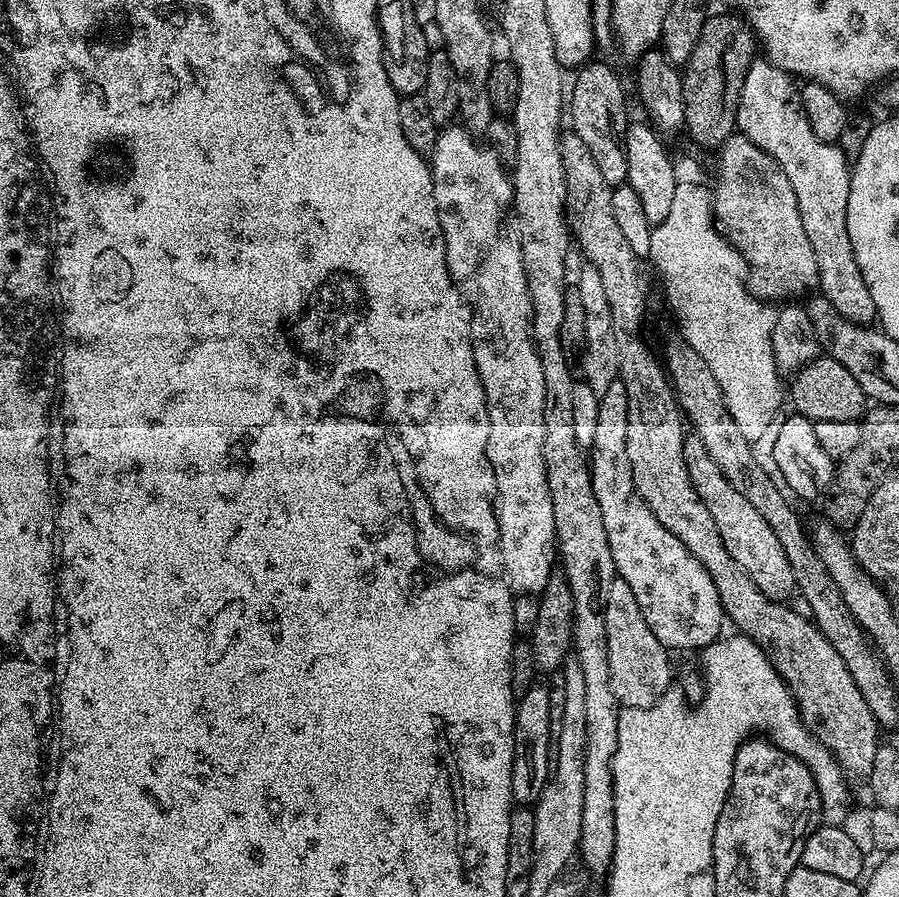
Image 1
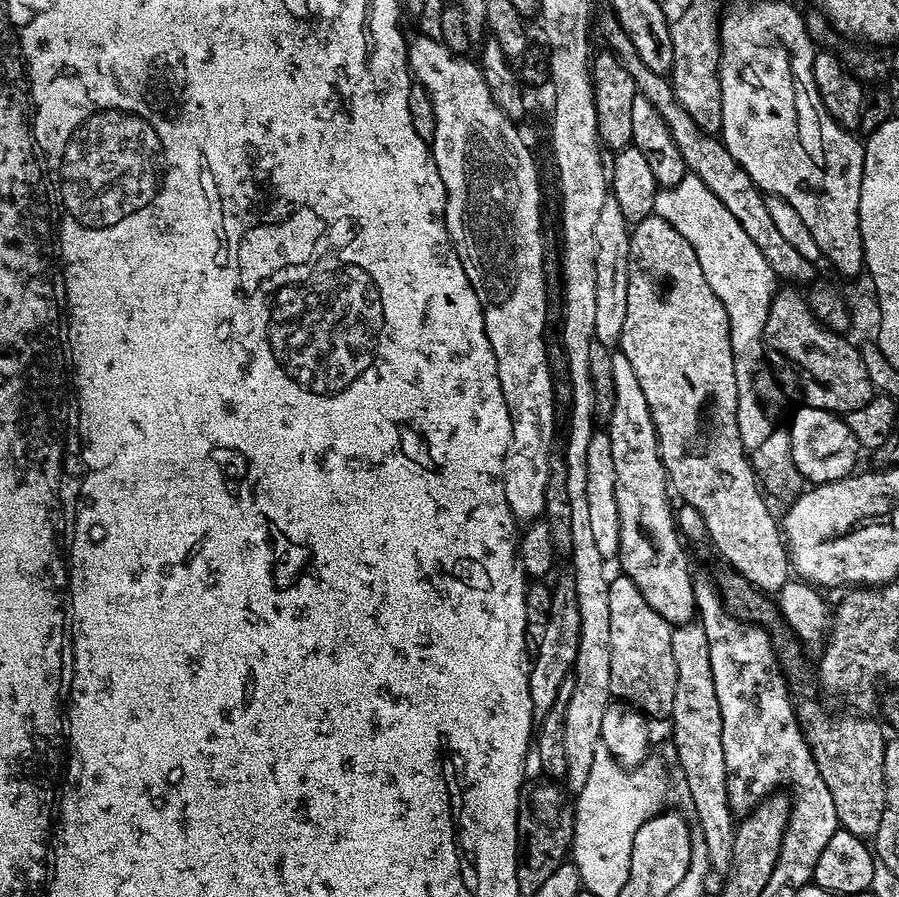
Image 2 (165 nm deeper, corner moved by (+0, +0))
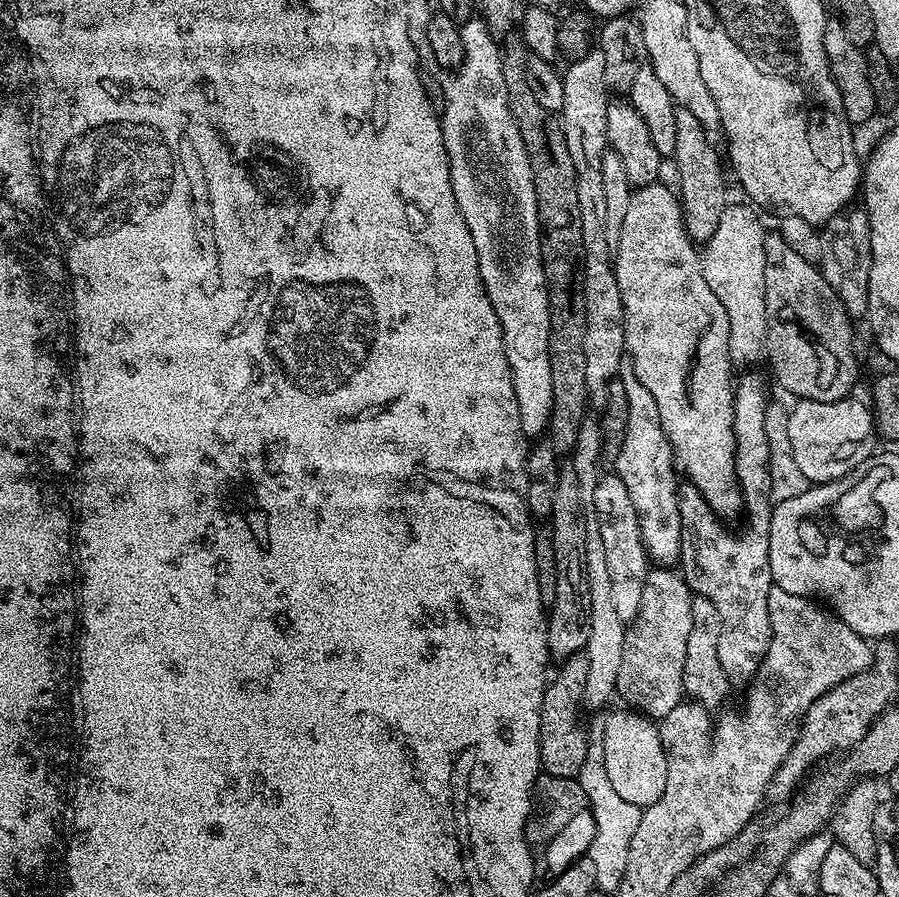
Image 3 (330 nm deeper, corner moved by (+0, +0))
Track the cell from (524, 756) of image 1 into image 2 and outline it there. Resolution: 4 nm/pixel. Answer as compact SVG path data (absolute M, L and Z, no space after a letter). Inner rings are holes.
M571 571L557 578L552 588L552 605L550 606L550 623L546 626L546 634L535 645L534 655L531 657L532 669L530 670L530 702L532 715L543 718L554 706L554 698L558 698L558 686L570 675L578 659L578 642L582 639L582 614L578 614L578 594L576 582Z

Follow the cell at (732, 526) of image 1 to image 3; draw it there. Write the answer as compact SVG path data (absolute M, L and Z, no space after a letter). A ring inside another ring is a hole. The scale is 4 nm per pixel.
M659 182L647 184L633 191L630 198L630 206L626 206L626 218L622 222L622 230L618 242L614 245L614 263L616 277L618 278L618 290L622 294L622 310L624 311L624 347L634 366L634 374L646 390L650 390L654 402L658 402L658 418L662 422L662 430L666 434L668 444L672 447L673 461L682 473L687 483L696 487L696 491L706 498L708 505L715 510L716 516L725 522L732 522L736 515L741 515L744 507L744 496L740 493L740 484L736 480L736 435L734 434L734 375L732 367L734 361L732 351L728 349L730 342L730 318L726 306L710 290L710 286L704 277L704 266L701 253L697 245L689 236L684 225L684 212L680 208L677 193L667 184Z

